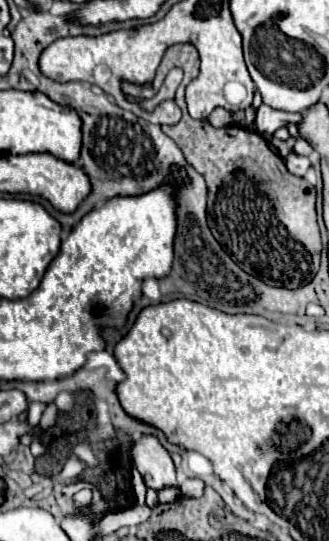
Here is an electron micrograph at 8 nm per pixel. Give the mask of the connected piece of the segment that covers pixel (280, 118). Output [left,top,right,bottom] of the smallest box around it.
[255,105,301,139]

